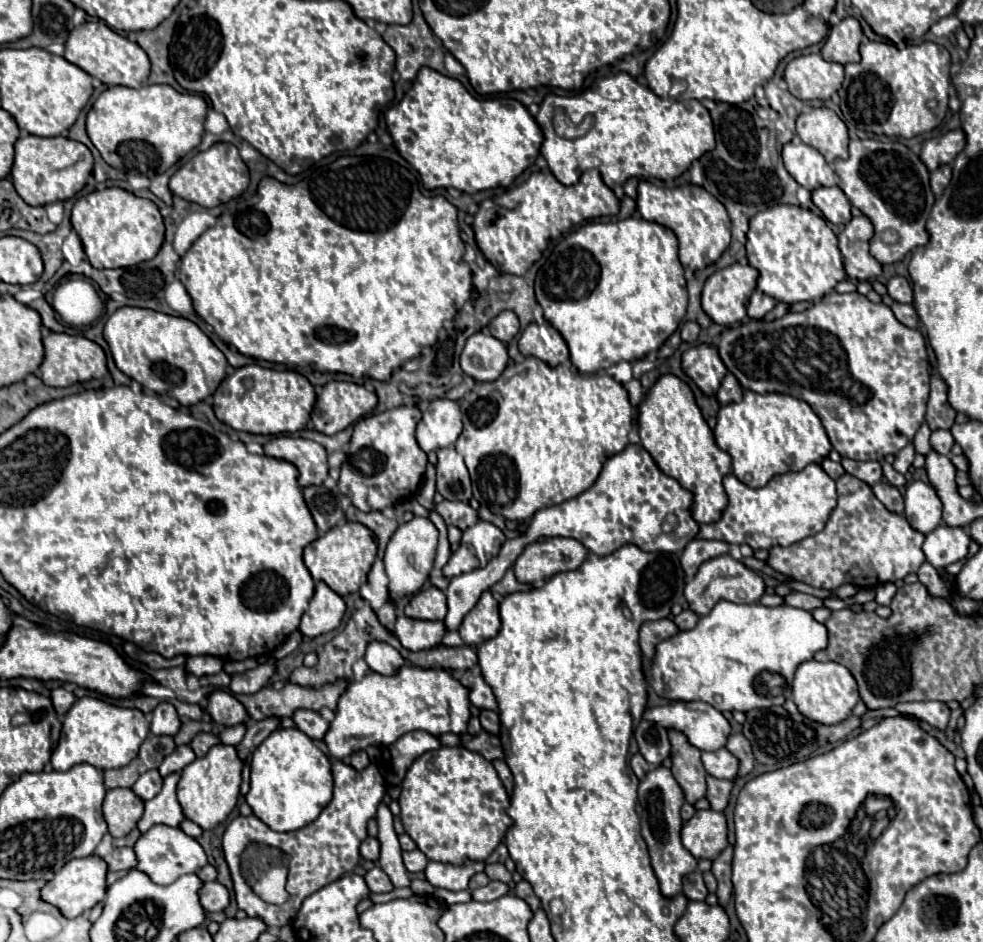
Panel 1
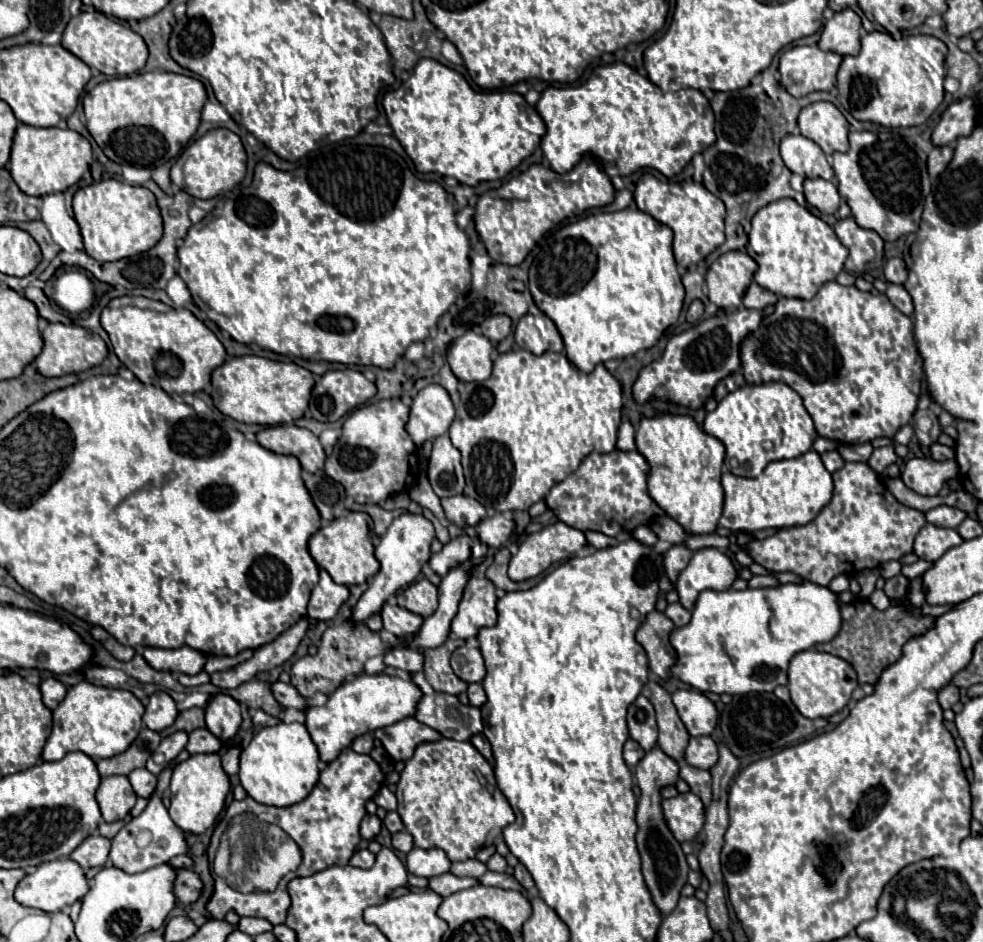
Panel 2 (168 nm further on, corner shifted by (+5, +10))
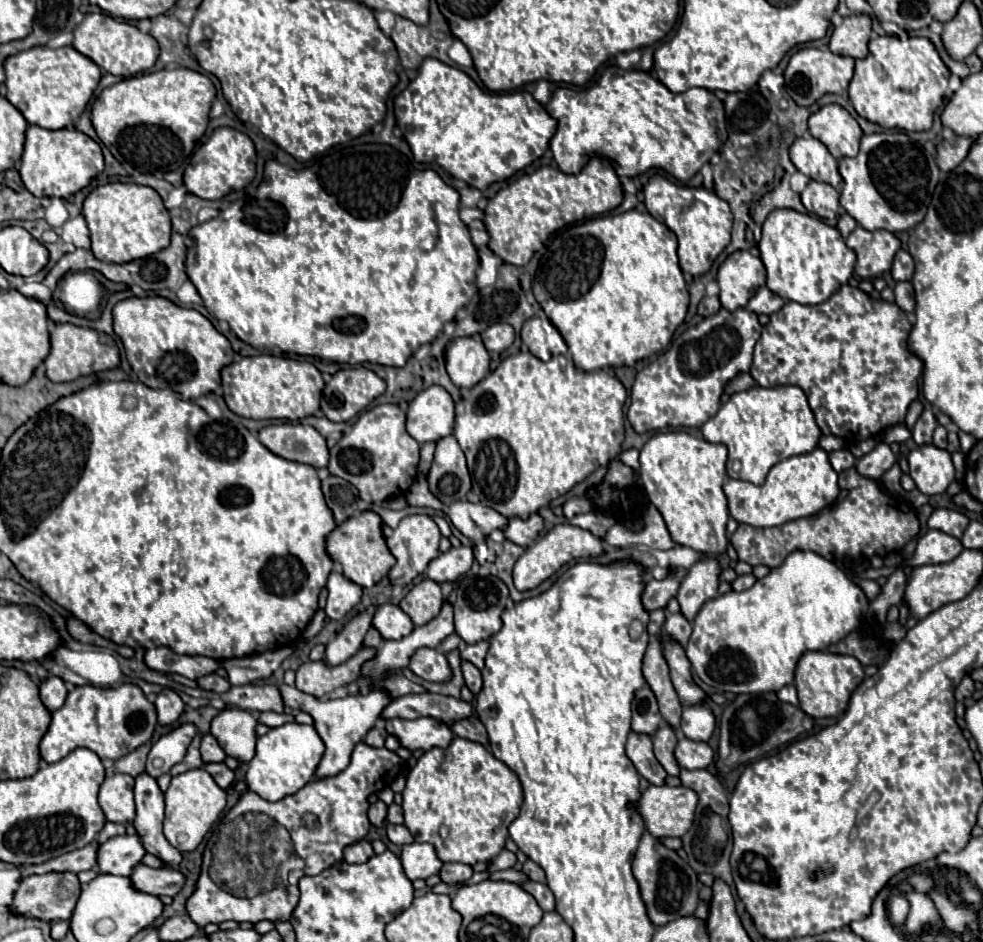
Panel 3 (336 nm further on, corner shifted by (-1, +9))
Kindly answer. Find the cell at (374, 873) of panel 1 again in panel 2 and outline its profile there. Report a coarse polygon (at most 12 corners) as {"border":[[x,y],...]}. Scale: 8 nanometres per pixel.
{"border":[[356,850],[350,858],[352,866],[372,868],[374,854]]}

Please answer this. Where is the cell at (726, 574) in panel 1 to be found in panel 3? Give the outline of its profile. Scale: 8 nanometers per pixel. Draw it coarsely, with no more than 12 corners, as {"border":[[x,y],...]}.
{"border":[[700,559],[688,569],[676,597],[692,621],[718,593],[718,559]]}

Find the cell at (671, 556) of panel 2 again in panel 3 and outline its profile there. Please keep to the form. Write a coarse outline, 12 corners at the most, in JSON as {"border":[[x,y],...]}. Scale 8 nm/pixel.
{"border":[[670,565],[660,583],[648,583],[642,601],[648,611],[676,597],[686,569]]}

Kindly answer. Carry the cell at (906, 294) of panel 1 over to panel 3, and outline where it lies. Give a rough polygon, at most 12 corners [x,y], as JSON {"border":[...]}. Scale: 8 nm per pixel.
{"border":[[898,251],[892,263],[894,281],[910,281],[914,259]]}

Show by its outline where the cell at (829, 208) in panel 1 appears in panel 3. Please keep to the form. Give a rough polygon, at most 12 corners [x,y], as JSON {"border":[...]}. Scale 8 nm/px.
{"border":[[810,181],[800,195],[806,209],[838,217],[838,191]]}

